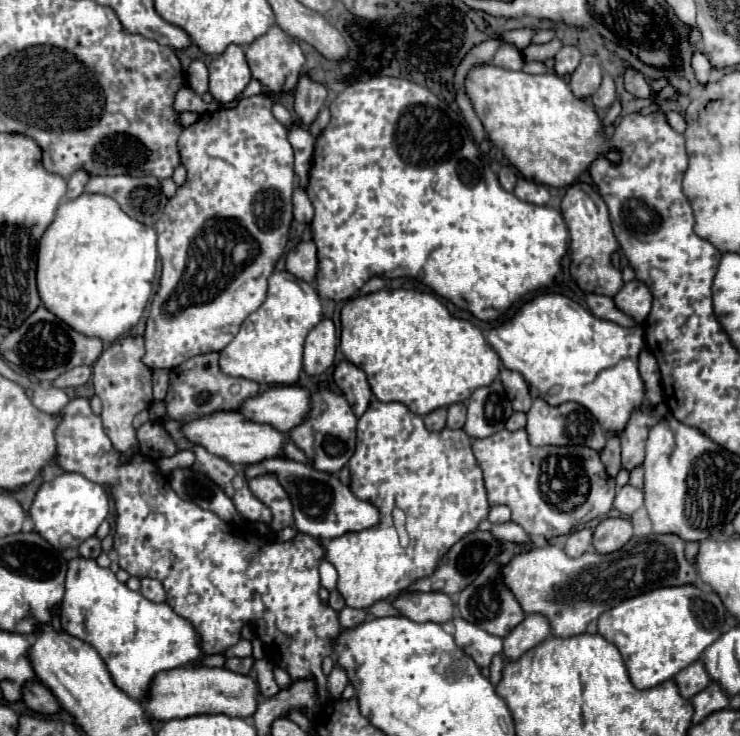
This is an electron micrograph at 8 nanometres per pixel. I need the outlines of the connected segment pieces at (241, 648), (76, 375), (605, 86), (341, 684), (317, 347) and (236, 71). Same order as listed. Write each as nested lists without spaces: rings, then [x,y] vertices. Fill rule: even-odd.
[[[241,639],[235,646],[224,651],[223,655],[226,658],[231,657],[251,657],[252,656],[252,644],[251,642]]]
[[[74,367],[70,371],[66,371],[64,375],[60,375],[56,381],[54,381],[54,387],[60,387],[60,389],[72,389],[72,387],[78,387],[78,385],[84,385],[92,375],[92,367]]]
[[[604,75],[602,85],[598,87],[598,91],[592,95],[592,103],[596,109],[608,109],[612,103],[616,101],[616,87],[610,75]]]
[[[334,665],[332,673],[328,675],[328,691],[330,691],[330,697],[332,699],[338,699],[344,691],[344,687],[348,685],[348,673],[340,667],[340,665]]]
[[[322,319],[306,337],[304,345],[304,371],[314,377],[334,363],[336,329],[330,319]]]
[[[228,45],[222,55],[212,59],[208,71],[210,93],[220,103],[232,103],[234,99],[238,99],[252,79],[244,51],[238,45]]]

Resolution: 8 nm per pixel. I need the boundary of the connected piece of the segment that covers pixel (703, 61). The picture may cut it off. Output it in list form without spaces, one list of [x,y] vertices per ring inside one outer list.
[[[696,53],[696,57],[692,59],[692,65],[694,65],[694,69],[696,69],[698,81],[700,81],[700,83],[708,83],[708,79],[710,79],[710,63],[708,63],[708,59],[702,57],[700,53]]]

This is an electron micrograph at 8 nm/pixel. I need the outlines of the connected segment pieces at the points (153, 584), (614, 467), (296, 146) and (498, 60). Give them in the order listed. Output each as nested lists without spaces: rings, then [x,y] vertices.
[[[142,579],[142,589],[140,589],[140,593],[142,593],[146,599],[154,601],[154,603],[164,603],[164,601],[166,601],[166,591],[164,591],[162,583],[158,583],[156,579]]]
[[[610,437],[606,447],[600,451],[600,457],[602,457],[602,463],[606,467],[606,473],[614,479],[620,471],[620,443],[618,443],[618,437]]]
[[[294,123],[292,129],[288,131],[288,139],[290,139],[290,145],[294,149],[296,175],[300,179],[300,185],[306,187],[308,169],[310,169],[310,157],[312,157],[312,151],[314,151],[314,137],[310,135],[310,131],[306,127]]]
[[[502,45],[498,49],[498,53],[494,55],[492,63],[496,67],[502,67],[502,69],[508,69],[508,71],[520,71],[524,61],[522,61],[522,53],[516,49],[516,47],[510,47],[510,45]]]

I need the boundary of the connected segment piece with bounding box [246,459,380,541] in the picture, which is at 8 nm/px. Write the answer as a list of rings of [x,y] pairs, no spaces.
[[[266,459],[258,465],[246,467],[246,477],[252,479],[262,473],[274,473],[280,481],[280,485],[290,495],[290,501],[294,505],[294,527],[306,535],[312,535],[322,541],[330,541],[336,537],[342,537],[346,533],[364,531],[380,523],[380,511],[374,503],[358,499],[350,487],[342,485],[336,475],[324,473],[314,469],[312,465],[304,465],[292,459]]]

